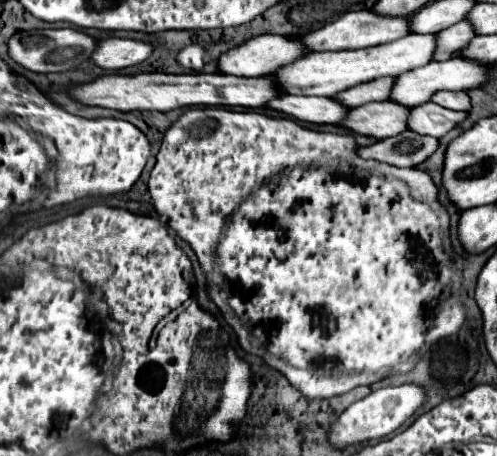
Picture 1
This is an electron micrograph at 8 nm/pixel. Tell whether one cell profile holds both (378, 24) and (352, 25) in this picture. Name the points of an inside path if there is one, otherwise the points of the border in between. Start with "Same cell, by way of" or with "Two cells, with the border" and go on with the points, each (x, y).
Same cell, by way of (352, 26)

